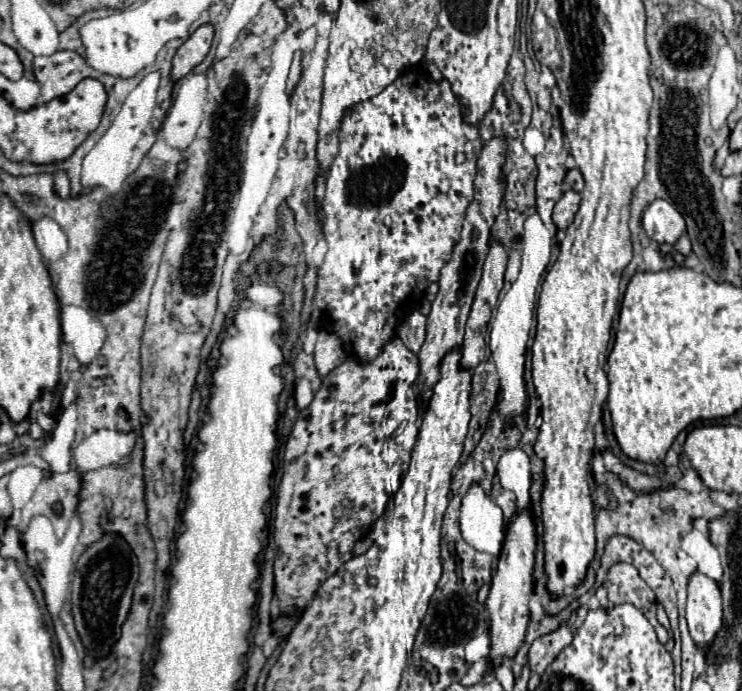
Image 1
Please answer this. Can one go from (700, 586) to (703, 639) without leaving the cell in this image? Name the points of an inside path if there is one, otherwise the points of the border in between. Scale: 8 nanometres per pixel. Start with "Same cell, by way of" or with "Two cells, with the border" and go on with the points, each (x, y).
Same cell, by way of (714, 611), (705, 639)

